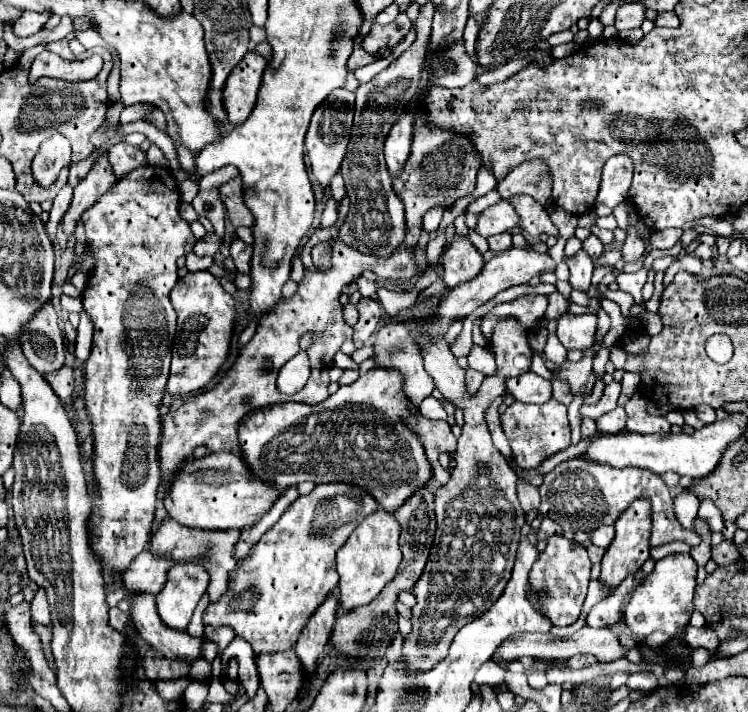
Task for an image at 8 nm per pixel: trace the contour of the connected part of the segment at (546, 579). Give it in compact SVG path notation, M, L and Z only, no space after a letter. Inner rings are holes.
M553 535L547 539L545 551L539 555L535 565L531 567L529 583L533 589L539 591L543 615L547 619L551 619L553 625L567 627L579 619L581 607L583 607L583 601L587 595L589 571L591 571L591 561L587 557L587 549L583 545L569 541L565 537L559 537L559 535ZM541 589L547 589L545 597L541 595Z

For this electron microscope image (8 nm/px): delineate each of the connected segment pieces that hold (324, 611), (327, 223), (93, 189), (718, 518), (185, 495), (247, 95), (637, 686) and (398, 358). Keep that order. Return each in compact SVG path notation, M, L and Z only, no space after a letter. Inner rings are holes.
M329 595L311 615L311 619L307 621L307 625L303 627L299 641L295 645L295 651L303 663L303 669L307 673L315 671L317 659L321 655L321 651L327 649L327 641L331 635L331 629L335 625L335 615L337 615L337 599L333 595Z
M330 198L322 213L320 225L322 227L330 227L337 221L337 219L338 213L336 210L336 200L334 198Z
M99 153L99 161L95 163L95 167L75 187L73 201L69 205L69 211L65 213L65 217L61 221L61 229L63 229L65 235L73 235L73 231L77 227L77 221L81 219L83 211L87 211L117 181L115 175L111 175L111 169L107 169L107 165L103 165L103 157L107 157L107 155L105 153Z
M703 499L701 507L699 507L699 517L705 519L705 521L711 525L711 531L721 531L721 529L723 529L723 515L721 515L721 509L715 507L713 501Z
M221 451L209 453L199 461L187 461L183 473L179 473L175 485L171 485L165 509L177 523L187 527L243 531L253 527L273 507L279 495L281 491L273 483L265 483L251 473L241 453Z
M247 53L247 57L235 67L235 73L231 73L231 77L227 79L227 89L223 99L229 121L233 125L239 125L251 115L265 67L267 59L263 55Z
M649 671L631 673L625 685L629 691L651 691L657 687L657 677L655 677L655 673L649 673Z
M391 321L387 327L381 329L381 333L377 335L377 341L375 341L373 357L375 357L377 365L399 369L405 375L405 393L407 393L407 397L411 397L411 401L415 401L415 405L419 405L427 395L433 393L435 385L431 381L431 375L423 369L423 359L419 359L419 347L415 345L415 337L411 337L411 333L407 333L407 329L403 329L403 325Z

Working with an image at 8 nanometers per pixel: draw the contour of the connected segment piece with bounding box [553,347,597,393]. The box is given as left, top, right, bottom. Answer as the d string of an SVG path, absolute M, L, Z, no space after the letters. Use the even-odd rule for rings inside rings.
M597 347L587 349L585 357L581 361L577 361L577 363L565 361L565 365L561 369L557 369L553 375L559 377L559 379L565 379L571 385L573 393L585 391L585 383L587 383L587 377L591 375L591 361L593 361L595 351L597 351Z

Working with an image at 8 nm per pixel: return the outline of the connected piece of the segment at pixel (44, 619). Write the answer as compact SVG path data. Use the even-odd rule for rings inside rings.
M37 589L35 599L31 601L31 619L39 625L51 625L51 615L49 615L49 603L45 589Z

